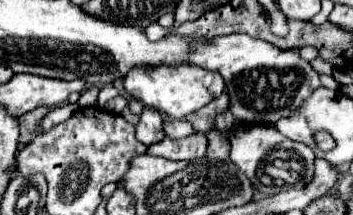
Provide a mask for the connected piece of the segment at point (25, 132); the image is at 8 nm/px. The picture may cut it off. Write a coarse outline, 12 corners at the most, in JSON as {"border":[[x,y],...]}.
{"border":[[38,108],[18,118],[20,144],[30,144],[50,108]]}

